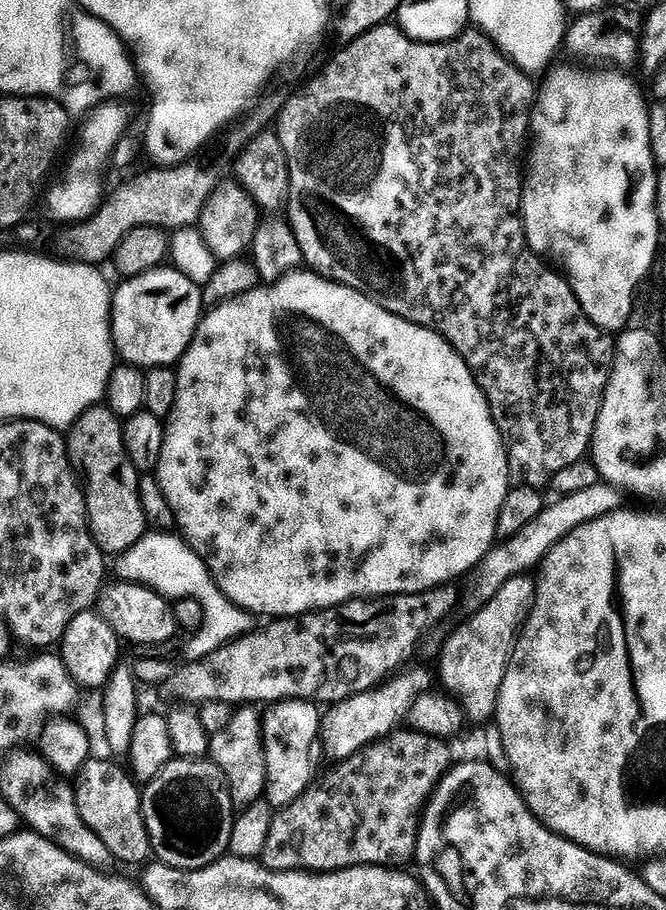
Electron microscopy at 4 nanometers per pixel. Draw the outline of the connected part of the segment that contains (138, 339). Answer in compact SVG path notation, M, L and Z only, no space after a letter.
M177 270L163 272L149 275L139 282L133 283L136 285L126 289L125 292L117 291L112 302L112 339L115 351L118 353L119 359L121 356L120 360L125 365L133 365L140 370L164 368L167 364L179 365L185 352L192 345L192 340L196 336L197 330L200 329L200 321L206 312L206 307L204 308L206 296L201 285L195 284Z

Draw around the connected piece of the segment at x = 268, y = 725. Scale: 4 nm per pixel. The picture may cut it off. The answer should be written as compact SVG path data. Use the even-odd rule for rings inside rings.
M282 700L281 703L284 708L279 708L275 703L262 716L266 788L269 793L299 794L309 787L310 781L317 775L316 750L318 754L318 745L321 743L322 712L315 703L307 700Z

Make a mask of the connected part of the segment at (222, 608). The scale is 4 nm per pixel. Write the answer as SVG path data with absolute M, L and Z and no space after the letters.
M150 532L116 561L117 576L127 583L140 583L170 600L191 599L203 606L205 617L204 636L192 638L188 644L187 659L191 662L205 661L209 656L253 631L254 618L251 613L237 607L222 594L208 567L183 539L172 534Z

